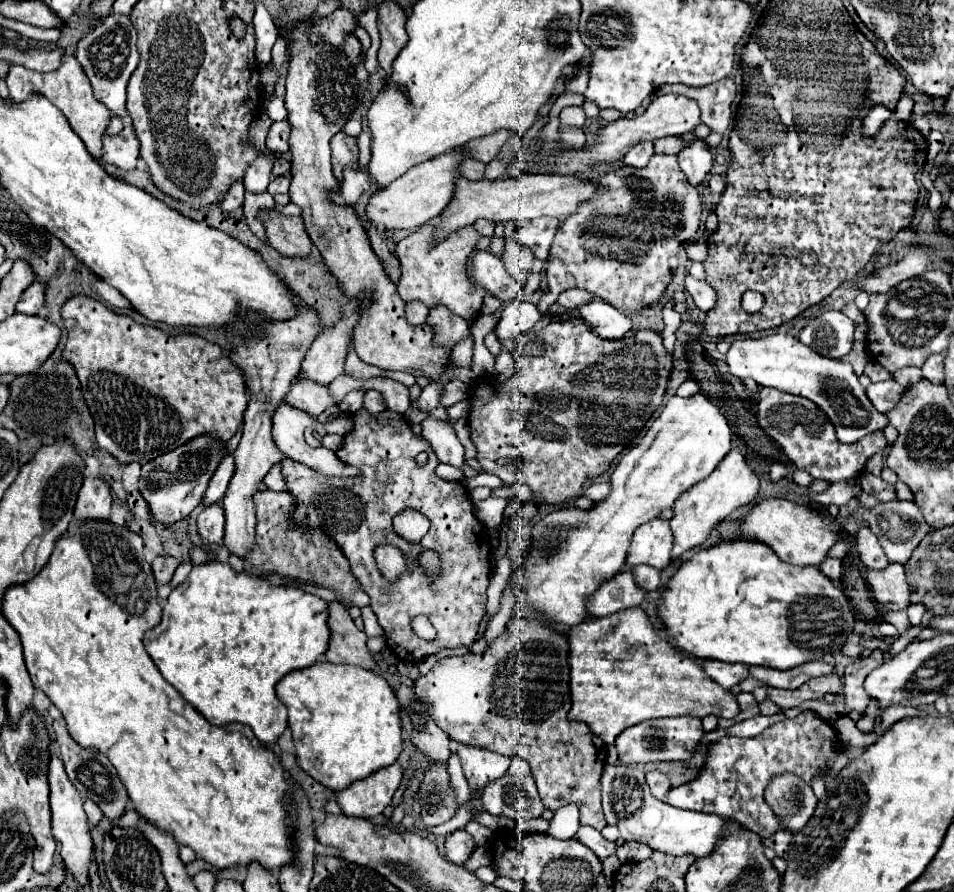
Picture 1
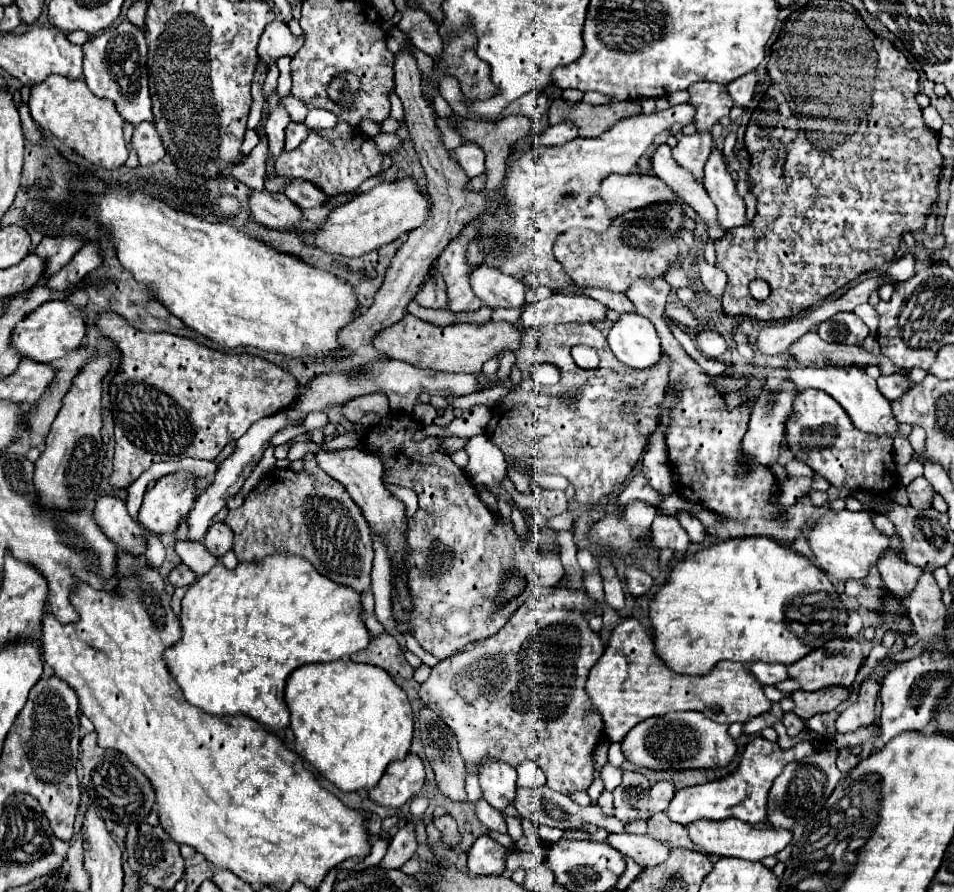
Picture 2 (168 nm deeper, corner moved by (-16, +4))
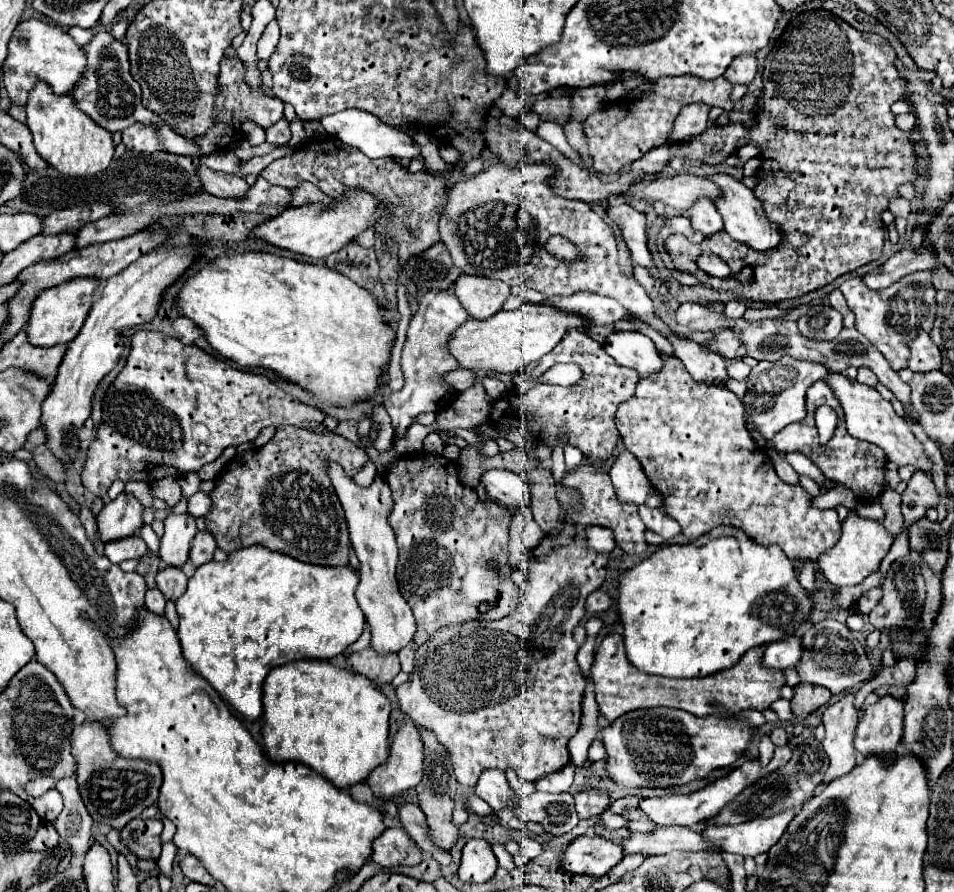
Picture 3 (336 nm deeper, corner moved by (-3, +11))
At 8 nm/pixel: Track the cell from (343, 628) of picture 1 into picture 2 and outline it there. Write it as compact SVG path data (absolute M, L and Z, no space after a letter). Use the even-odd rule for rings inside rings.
M388 633L380 635L378 639L372 639L372 643L366 649L352 655L350 659L354 663L370 663L370 665L382 667L396 681L412 679L414 675L414 667L410 667L408 661L404 659L404 651L400 649L398 641Z

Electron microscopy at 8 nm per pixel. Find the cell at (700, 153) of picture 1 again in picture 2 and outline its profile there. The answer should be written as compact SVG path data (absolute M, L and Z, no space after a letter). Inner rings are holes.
M714 149L712 155L708 157L702 181L704 181L704 187L710 195L710 199L716 205L722 227L732 229L732 227L742 227L742 225L750 223L746 219L744 201L736 191L736 181L726 171L724 157L720 151Z

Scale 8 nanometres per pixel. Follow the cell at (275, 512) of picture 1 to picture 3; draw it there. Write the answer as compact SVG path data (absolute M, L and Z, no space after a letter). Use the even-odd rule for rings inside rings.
M279 426L277 434L261 448L237 454L215 478L215 490L209 494L213 500L211 512L205 516L207 530L215 536L223 552L233 552L245 546L263 544L271 550L289 554L301 562L317 566L347 566L349 564L349 528L341 502L327 476L327 460L339 462L347 474L355 476L367 462L367 452L357 448L343 436L319 434L297 426Z

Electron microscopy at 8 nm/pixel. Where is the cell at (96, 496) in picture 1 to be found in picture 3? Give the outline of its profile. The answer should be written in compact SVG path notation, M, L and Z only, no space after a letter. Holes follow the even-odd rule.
M135 534L119 540L111 540L105 544L105 556L111 562L123 562L127 558L143 558L147 554L145 542Z

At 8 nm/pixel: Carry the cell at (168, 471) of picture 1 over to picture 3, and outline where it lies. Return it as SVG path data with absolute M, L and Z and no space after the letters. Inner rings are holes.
M119 494L115 500L107 502L97 514L99 538L103 542L133 536L143 526L145 506L133 494Z

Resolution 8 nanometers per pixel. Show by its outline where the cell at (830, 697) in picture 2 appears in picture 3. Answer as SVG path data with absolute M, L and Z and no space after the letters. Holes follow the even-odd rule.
M797 684L793 688L793 698L791 698L791 710L795 714L795 718L805 718L809 712L815 712L817 708L821 708L823 704L827 704L831 700L831 692L827 692L827 688L823 686L815 686L815 684Z

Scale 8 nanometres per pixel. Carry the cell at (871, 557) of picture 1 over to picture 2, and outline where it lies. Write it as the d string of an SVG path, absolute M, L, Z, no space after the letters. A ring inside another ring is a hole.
M892 549L884 559L880 559L878 571L882 575L884 587L898 599L908 597L914 591L920 575L922 575L920 567L914 567L914 565L902 561L900 557L894 555Z

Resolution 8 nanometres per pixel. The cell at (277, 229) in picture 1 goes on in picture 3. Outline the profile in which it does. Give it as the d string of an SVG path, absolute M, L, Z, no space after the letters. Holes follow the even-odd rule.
M199 166L199 178L201 184L205 188L205 192L213 194L213 196L221 196L221 198L245 198L249 186L243 178L231 176L231 174L223 174L223 172L215 172L207 166Z

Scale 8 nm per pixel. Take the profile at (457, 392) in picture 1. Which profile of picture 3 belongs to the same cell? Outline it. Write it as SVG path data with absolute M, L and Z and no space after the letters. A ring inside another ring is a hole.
M523 304L513 312L501 310L487 320L465 320L457 332L451 334L447 348L459 362L459 368L475 372L519 372L529 362L539 360L551 352L567 330L581 328L585 322L575 314L565 314L545 304Z

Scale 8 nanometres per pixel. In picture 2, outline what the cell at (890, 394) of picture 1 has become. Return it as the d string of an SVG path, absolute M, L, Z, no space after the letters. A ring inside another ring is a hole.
M880 375L878 377L878 389L886 395L888 401L894 401L900 395L904 395L906 387L908 387L908 381L900 375Z

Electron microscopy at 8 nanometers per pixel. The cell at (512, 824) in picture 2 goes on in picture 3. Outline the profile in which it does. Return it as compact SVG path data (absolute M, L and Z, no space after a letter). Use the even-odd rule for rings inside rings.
M475 794L468 798L468 805L470 806L471 810L479 816L486 816L493 813L491 807Z

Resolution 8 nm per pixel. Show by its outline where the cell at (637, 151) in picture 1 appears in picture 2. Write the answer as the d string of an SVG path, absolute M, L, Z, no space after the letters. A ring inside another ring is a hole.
M660 145L652 157L652 171L668 185L672 191L680 197L684 205L694 209L694 213L700 215L702 223L706 225L706 235L708 235L708 245L714 241L722 239L728 229L720 227L718 213L714 203L710 201L704 185L700 179L696 179L692 173L682 169L676 159L672 157L672 151L668 145Z

